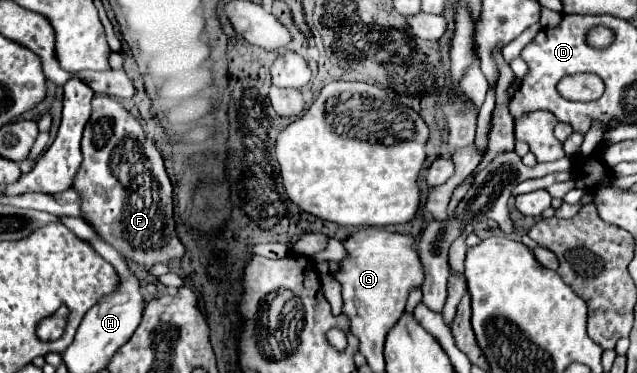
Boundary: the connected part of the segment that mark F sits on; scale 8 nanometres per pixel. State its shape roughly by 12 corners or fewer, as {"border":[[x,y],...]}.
{"border":[[93,97],[73,181],[91,227],[149,269],[181,259],[155,143]]}

